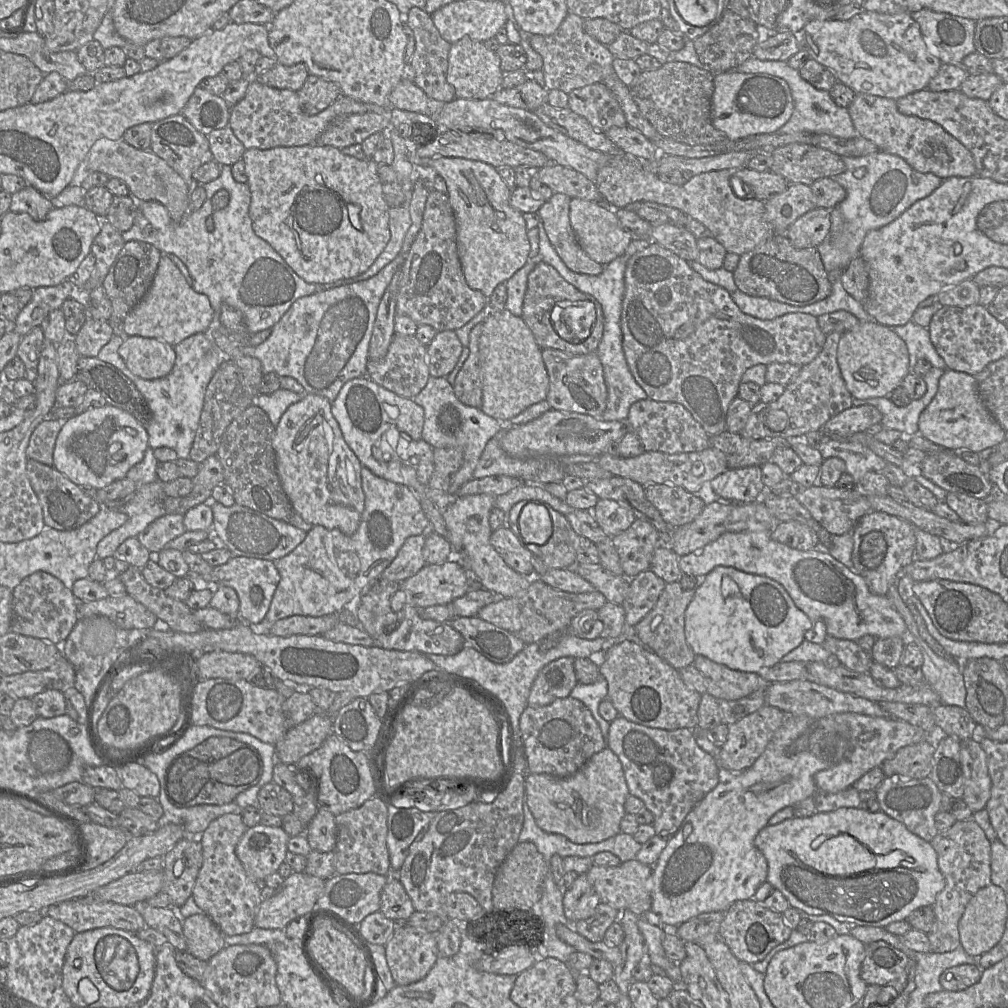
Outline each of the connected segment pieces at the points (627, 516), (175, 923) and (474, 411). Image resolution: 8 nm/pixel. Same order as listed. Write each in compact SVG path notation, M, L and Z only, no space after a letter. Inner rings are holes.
M599 499L593 508L593 515L609 537L628 529L636 519L631 510L621 503L610 499Z
M140 901L133 907L143 917L146 925L162 933L174 950L186 951L187 944L182 931L182 920L176 909L157 908L147 901Z
M430 376L425 387L412 400L424 410L424 441L433 448L456 447L463 451L463 464L452 476L447 492L457 495L460 487L473 479L473 472L485 446L503 428L503 423L486 415L481 408L467 406L458 400L446 377Z

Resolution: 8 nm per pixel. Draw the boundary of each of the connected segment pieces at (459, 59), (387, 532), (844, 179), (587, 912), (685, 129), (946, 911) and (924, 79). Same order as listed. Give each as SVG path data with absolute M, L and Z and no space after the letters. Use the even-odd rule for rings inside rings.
M463 37L451 44L448 58L447 81L455 89L456 98L487 99L501 88L504 73L496 52L489 50L484 42Z
M364 466L361 468L361 480L365 495L364 510L354 534L348 536L338 529L313 525L307 531L305 539L293 551L274 561L280 574L280 581L265 618L256 625L258 633L268 633L276 621L289 616L320 617L352 608L360 595L391 564L405 540L410 536L426 534L430 529L430 522L418 498L408 487L381 478Z
M878 151L861 157L841 157L846 165L845 172L834 179L846 190L846 198L837 206L844 223L839 234L830 236L817 247L823 265L832 283L831 294L823 300L806 306L794 306L771 300L765 297L755 297L743 293L739 289L731 293L731 298L745 314L762 320L771 320L788 313L806 313L821 316L839 310L847 311L862 321L875 321L866 312L863 303L849 295L841 282L841 274L849 263L860 255L861 245L867 233L879 229L898 218L916 201L929 196L942 183L943 179L933 173L921 173L912 168L903 158Z
M580 874L568 890L564 890L563 908L566 918L576 922L591 917L600 897L585 874Z
M666 62L658 69L642 71L628 88L642 115L660 135L688 145L714 145L728 139L712 123L714 75L707 69L687 62Z
M973 818L956 820L948 829L938 832L931 845L937 854L938 867L945 879L943 890L933 904L936 921L928 939L932 953L951 952L958 948L958 923L972 897L991 882L991 842Z
M864 11L847 20L813 20L804 26L799 36L812 59L832 70L837 80L856 94L898 100L911 93L927 89L930 80L937 74L942 64L928 51L919 24L909 12L882 14Z

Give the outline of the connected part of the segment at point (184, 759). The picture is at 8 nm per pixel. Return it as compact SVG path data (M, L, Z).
M210 737L189 752L174 755L170 770L169 794L163 796L163 821L181 825L185 820L175 809L199 804L223 805L235 801L236 797L256 785L263 773L263 761L258 751L243 742L228 737Z

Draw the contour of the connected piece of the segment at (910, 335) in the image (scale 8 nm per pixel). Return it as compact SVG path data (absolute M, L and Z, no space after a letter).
M912 320L904 325L891 328L906 344L910 372L914 371L915 364L920 359L928 361L933 367L943 371L947 370L945 361L937 353L930 340L928 328L921 327Z

